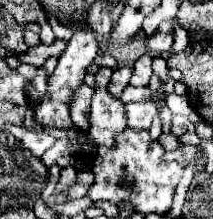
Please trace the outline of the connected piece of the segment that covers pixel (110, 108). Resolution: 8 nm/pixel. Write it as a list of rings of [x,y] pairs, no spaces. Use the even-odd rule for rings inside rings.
[[[101,67],[97,73],[97,89],[91,103],[91,131],[89,139],[97,145],[113,147],[113,137],[127,129],[125,121],[125,105],[119,99],[113,99],[105,89],[111,77],[109,67]]]

